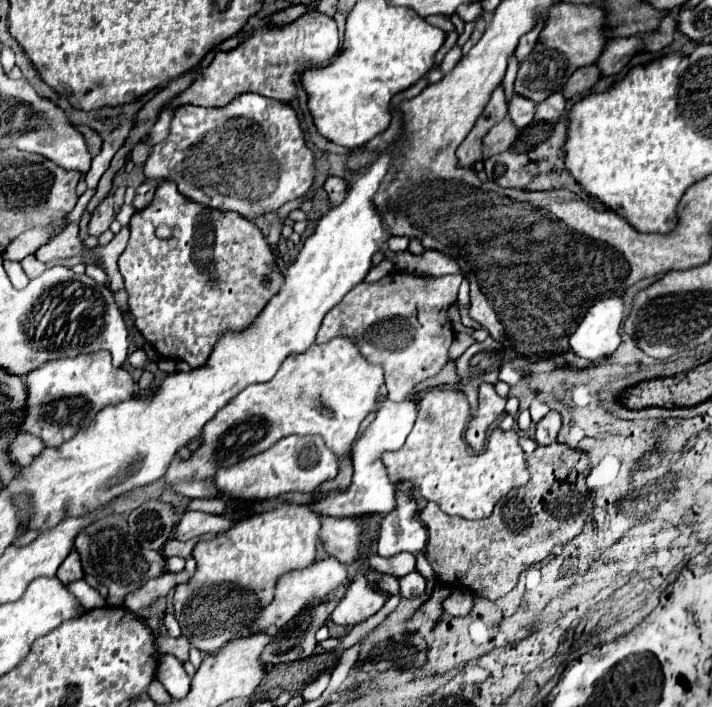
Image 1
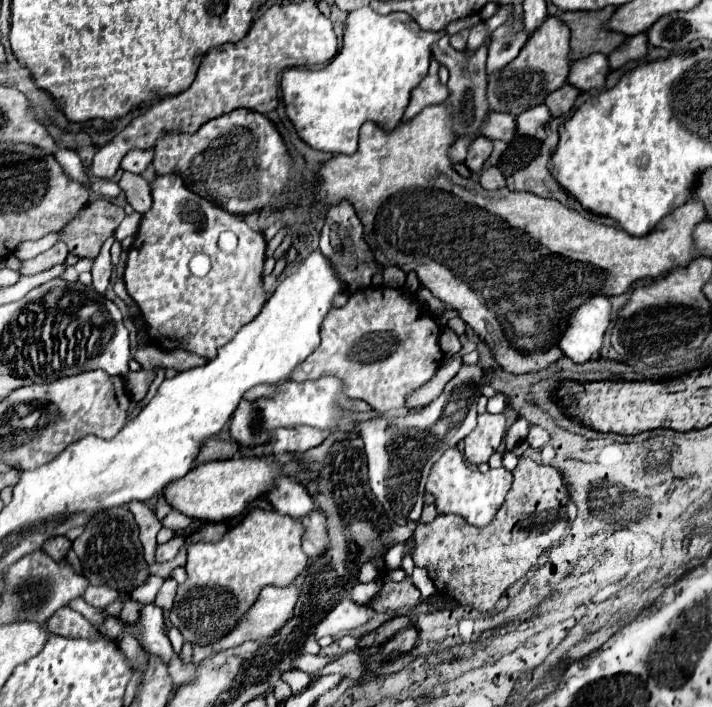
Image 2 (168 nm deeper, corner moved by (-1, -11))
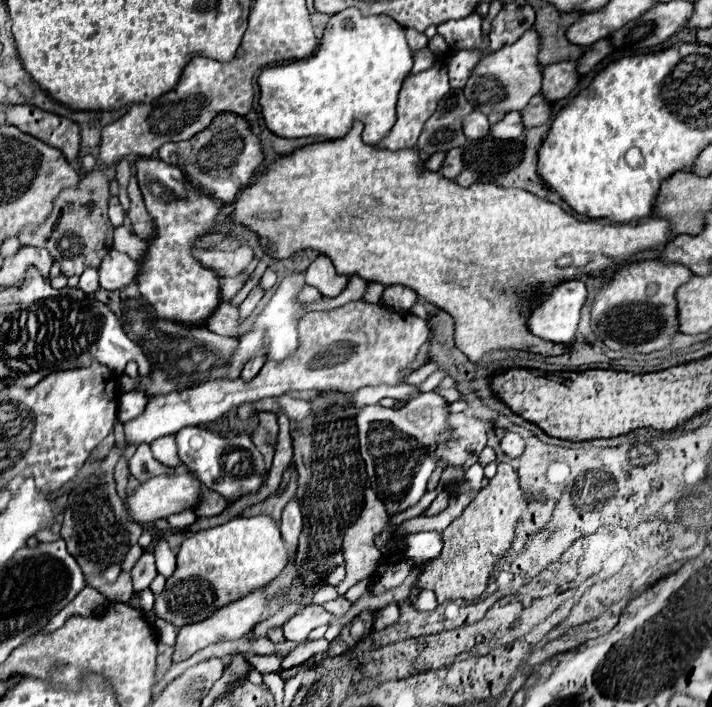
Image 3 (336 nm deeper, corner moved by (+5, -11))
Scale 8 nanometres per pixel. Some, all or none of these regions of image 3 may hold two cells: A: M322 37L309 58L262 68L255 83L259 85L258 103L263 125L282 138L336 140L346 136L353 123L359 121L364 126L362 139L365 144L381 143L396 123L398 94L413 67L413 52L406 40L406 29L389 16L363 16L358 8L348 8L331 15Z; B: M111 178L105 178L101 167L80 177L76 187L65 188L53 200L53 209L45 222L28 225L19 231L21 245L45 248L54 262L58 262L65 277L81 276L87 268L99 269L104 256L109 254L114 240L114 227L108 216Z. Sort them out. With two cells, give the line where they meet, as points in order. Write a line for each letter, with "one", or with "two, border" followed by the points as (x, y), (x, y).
A: one
B: one

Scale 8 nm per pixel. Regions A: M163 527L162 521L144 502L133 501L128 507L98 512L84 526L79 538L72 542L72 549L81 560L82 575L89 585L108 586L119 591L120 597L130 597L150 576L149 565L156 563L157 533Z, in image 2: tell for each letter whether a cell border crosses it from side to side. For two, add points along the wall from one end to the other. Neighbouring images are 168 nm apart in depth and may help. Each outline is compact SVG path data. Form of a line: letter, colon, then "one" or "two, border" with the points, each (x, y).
A: two, border (128, 507), (138, 528), (142, 554), (149, 564)

